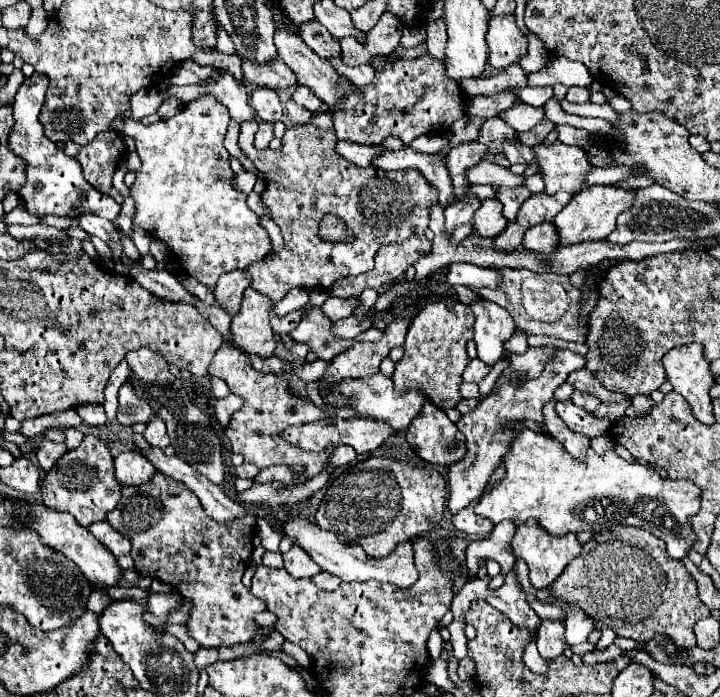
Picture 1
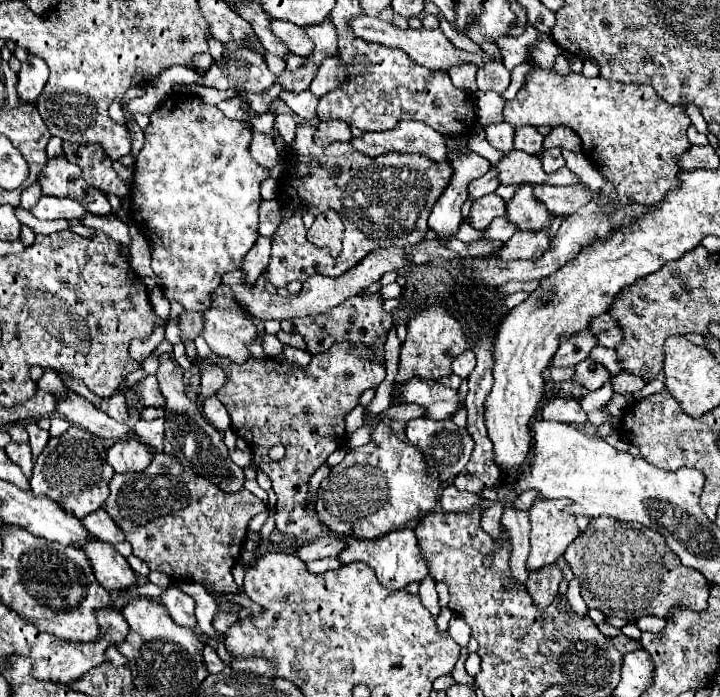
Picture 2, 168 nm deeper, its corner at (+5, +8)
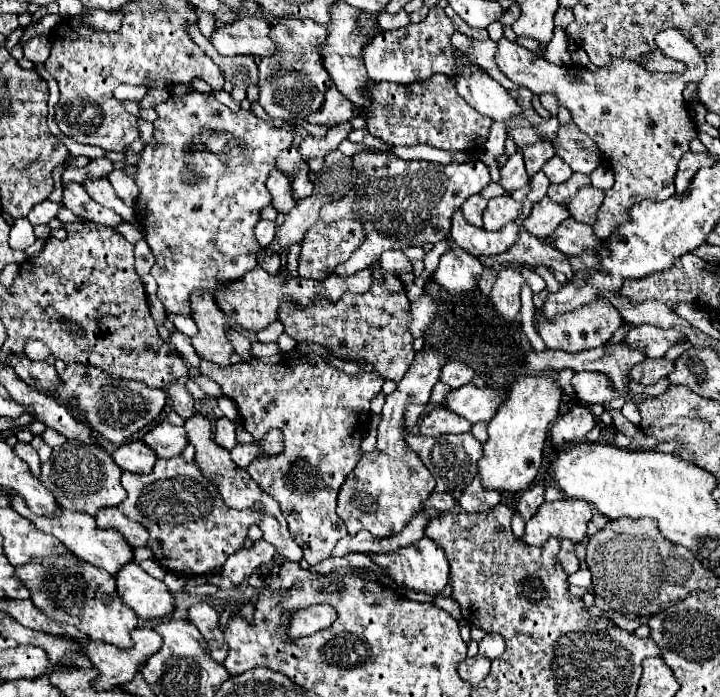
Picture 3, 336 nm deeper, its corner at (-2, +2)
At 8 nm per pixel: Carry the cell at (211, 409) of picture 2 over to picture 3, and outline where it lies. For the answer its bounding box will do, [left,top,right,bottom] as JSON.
[214,418,236,450]

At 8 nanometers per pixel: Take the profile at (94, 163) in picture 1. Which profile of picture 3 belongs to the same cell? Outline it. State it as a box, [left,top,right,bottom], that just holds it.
[108,170,138,206]

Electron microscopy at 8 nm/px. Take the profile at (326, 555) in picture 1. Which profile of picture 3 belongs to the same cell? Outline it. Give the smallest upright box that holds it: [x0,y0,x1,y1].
[368,536,450,594]

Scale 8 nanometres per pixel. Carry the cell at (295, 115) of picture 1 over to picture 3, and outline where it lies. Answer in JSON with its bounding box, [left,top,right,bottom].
[310,86,356,126]

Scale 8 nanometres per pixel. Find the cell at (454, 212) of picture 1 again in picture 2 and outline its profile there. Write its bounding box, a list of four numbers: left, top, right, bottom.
[467,168,499,200]

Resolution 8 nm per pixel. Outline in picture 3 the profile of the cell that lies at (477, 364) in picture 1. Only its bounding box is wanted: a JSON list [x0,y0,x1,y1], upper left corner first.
[440,362,476,390]

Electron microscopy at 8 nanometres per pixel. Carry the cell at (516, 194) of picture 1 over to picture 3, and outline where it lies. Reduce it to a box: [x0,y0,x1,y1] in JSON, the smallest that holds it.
[552,218,610,256]

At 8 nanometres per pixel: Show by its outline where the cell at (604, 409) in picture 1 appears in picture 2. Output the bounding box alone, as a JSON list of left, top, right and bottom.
[611,372,645,394]

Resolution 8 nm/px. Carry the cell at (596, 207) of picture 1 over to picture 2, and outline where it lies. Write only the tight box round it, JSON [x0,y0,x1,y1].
[499,226,551,260]

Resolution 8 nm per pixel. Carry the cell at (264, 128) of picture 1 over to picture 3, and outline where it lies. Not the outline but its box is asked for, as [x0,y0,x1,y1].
[266,170,294,214]

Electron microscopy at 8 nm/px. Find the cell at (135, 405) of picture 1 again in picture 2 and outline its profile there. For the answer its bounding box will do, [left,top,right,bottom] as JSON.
[129,376,165,408]

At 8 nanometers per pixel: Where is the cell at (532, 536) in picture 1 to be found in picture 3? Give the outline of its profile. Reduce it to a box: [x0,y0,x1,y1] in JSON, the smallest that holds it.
[524,498,592,546]

